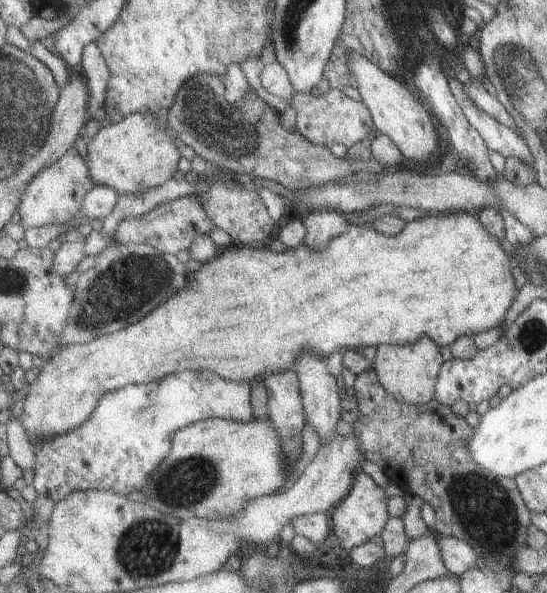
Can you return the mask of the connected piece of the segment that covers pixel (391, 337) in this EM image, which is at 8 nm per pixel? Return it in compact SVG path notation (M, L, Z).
M451 212L416 218L405 222L403 229L392 236L380 234L367 225L353 224L343 235L333 238L323 250L310 248L305 243L279 253L272 253L265 246L239 247L234 245L221 250L213 259L202 264L199 270L194 272L194 278L184 288L174 293L164 304L156 307L147 319L143 318L141 323L135 323L131 327L127 326L127 329L123 329L123 331L119 330L112 334L99 336L86 344L66 345L51 359L44 361L40 366L39 377L30 384L30 390L23 401L23 412L19 421L32 435L32 444L34 444L45 438L66 434L71 429L81 426L94 413L98 403L112 391L121 390L131 384L158 382L175 372L205 370L228 380L261 383L262 378L268 373L293 368L298 357L307 350L320 356L327 356L334 351L361 350L368 345L375 347L379 344L409 343L423 336L427 336L439 348L445 345L450 346L458 337L473 336L474 333L486 331L502 323L503 315L509 309L517 293L509 270L509 262L510 259L502 248L501 241L487 233L479 220L473 215L468 215L467 212Z

